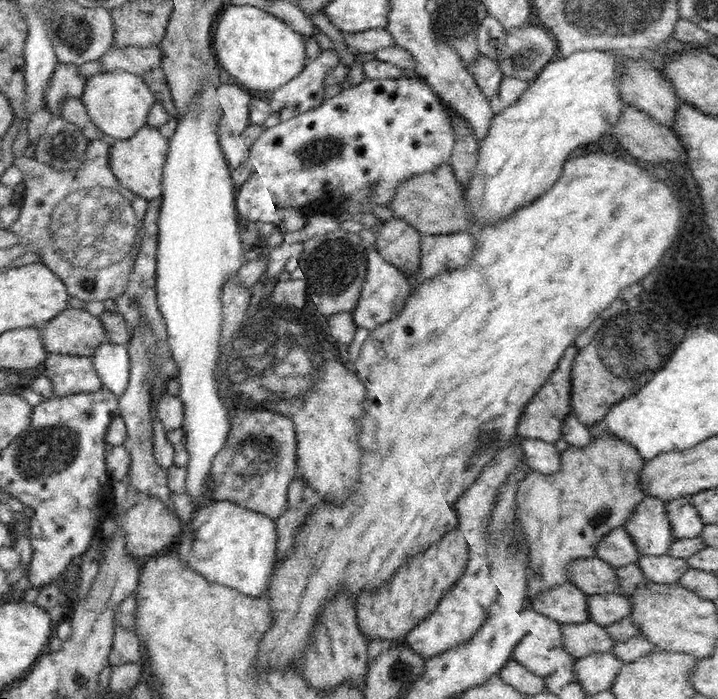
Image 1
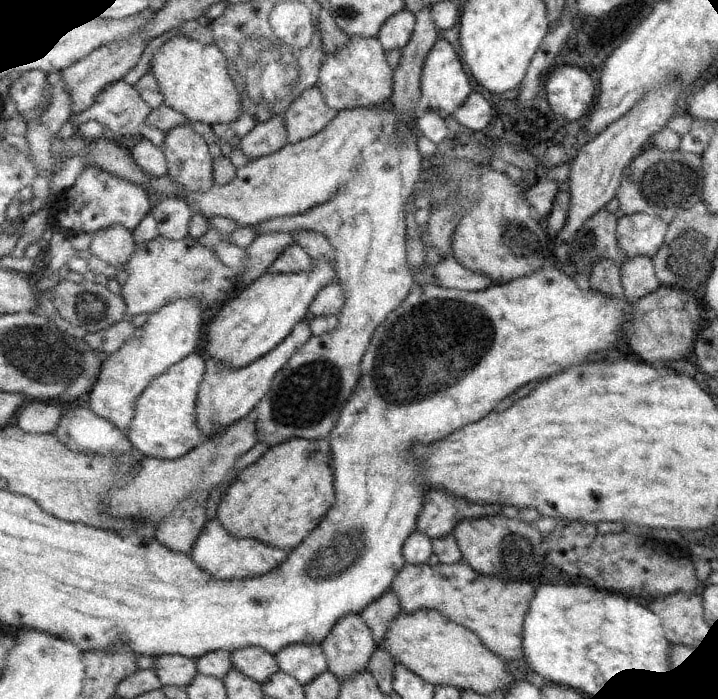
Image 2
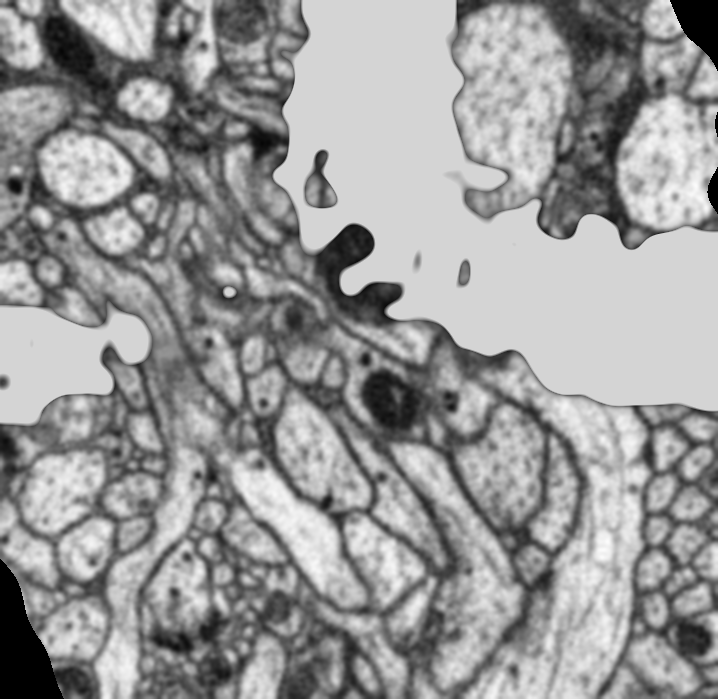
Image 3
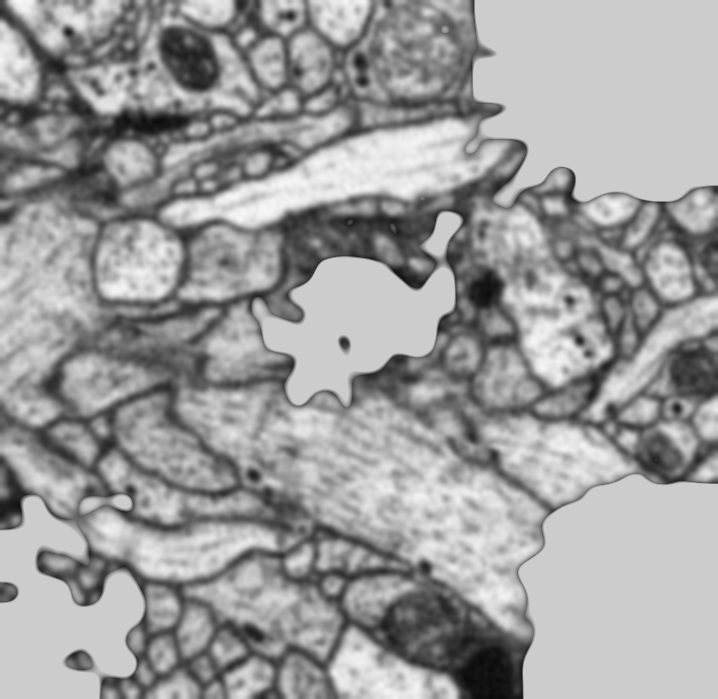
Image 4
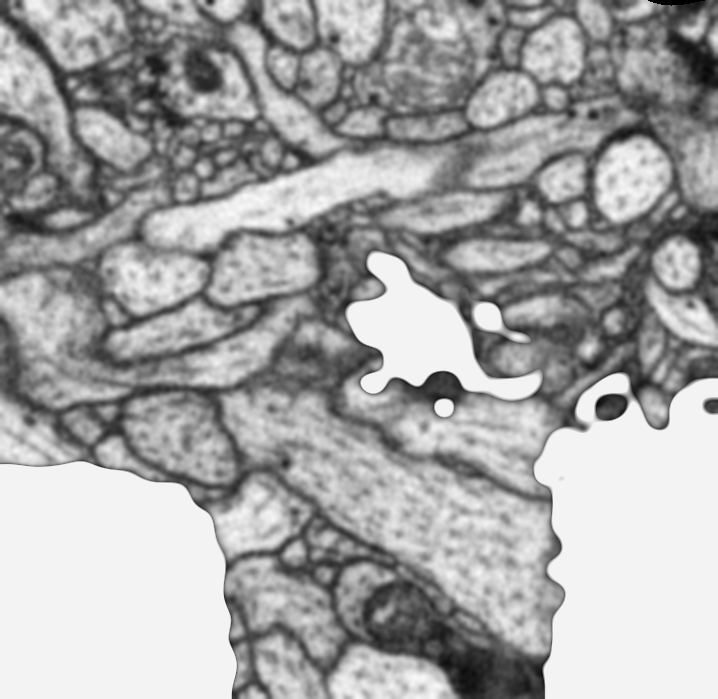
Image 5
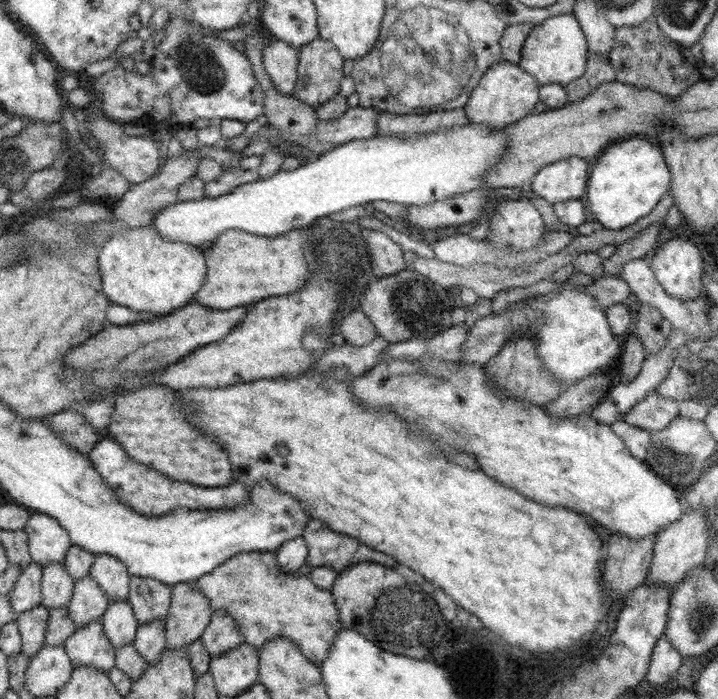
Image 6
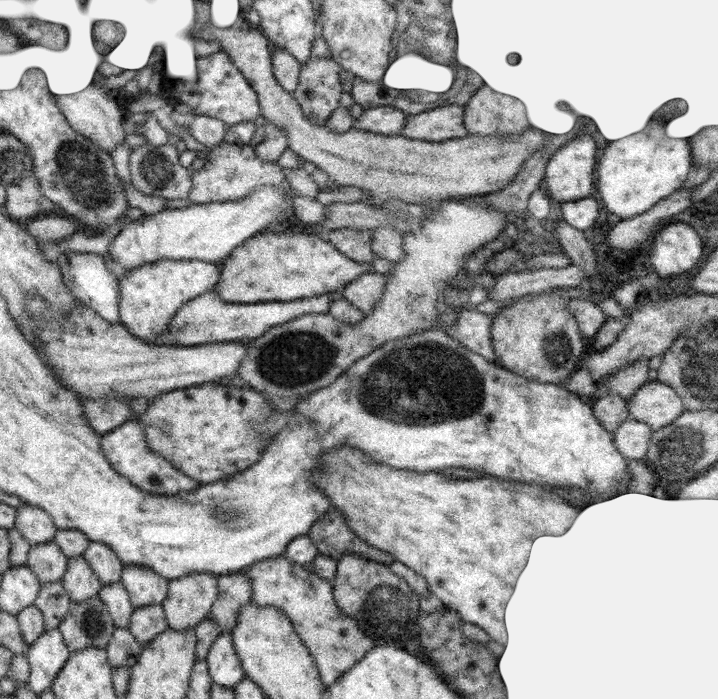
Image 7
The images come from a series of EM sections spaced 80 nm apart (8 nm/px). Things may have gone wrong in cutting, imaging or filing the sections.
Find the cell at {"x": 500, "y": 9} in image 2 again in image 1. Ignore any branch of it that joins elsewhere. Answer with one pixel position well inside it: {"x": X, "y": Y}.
{"x": 261, "y": 52}

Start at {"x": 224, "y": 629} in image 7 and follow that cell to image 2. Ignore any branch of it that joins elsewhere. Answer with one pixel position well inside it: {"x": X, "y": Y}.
{"x": 378, "y": 613}

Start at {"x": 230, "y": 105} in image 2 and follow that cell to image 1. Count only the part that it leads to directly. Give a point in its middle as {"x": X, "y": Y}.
{"x": 22, "y": 299}

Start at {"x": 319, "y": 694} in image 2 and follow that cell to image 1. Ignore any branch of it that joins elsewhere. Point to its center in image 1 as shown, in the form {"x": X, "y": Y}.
{"x": 606, "y": 608}

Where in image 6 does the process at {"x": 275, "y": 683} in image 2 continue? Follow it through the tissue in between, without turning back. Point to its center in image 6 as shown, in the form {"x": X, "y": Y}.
{"x": 120, "y": 623}

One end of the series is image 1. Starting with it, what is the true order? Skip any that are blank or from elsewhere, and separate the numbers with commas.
1, 4, 6, 5, 3, 7, 2

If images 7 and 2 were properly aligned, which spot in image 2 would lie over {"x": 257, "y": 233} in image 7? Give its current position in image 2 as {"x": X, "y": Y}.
{"x": 210, "y": 306}

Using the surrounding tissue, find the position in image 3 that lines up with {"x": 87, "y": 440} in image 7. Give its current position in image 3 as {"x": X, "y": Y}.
{"x": 553, "y": 561}

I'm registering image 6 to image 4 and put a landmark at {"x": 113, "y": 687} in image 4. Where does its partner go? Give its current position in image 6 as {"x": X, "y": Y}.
{"x": 103, "y": 683}

